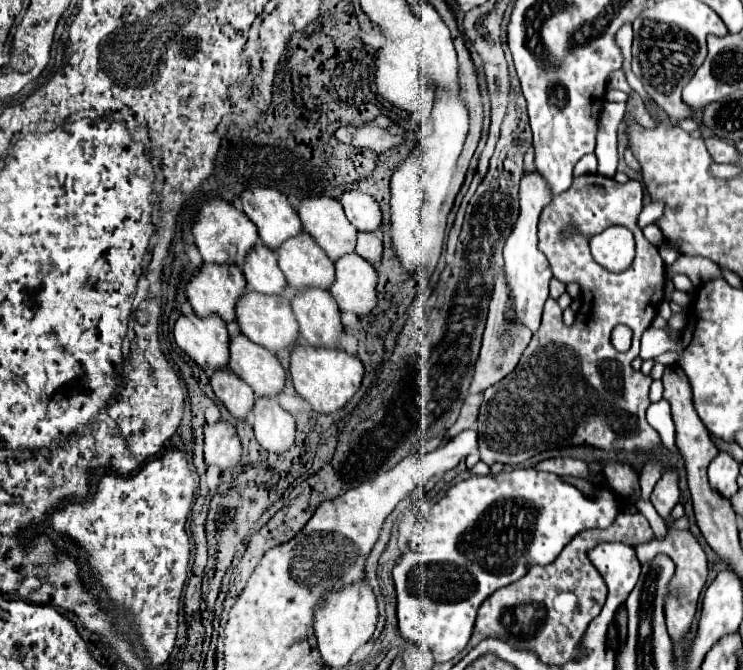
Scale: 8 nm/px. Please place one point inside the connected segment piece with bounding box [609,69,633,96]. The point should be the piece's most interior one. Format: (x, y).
(617, 80)

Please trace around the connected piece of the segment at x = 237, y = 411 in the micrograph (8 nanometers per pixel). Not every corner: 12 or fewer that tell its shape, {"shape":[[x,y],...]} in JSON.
{"shape":[[216,369],[210,385],[238,421],[254,407],[254,391],[230,369]]}

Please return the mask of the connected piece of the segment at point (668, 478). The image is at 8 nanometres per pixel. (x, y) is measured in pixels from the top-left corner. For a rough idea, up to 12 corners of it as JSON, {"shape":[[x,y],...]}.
{"shape":[[666,469],[652,491],[662,519],[680,499],[678,471]]}

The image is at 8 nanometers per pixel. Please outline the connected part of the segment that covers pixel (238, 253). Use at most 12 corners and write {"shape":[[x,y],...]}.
{"shape":[[208,197],[192,219],[206,263],[242,265],[258,241],[232,203]]}

